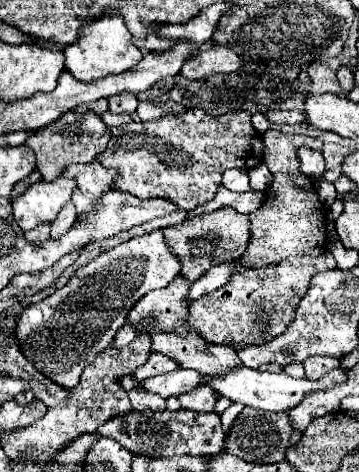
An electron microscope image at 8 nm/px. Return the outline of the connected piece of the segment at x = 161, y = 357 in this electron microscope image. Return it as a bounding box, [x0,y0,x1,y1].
[134,352,178,380]

